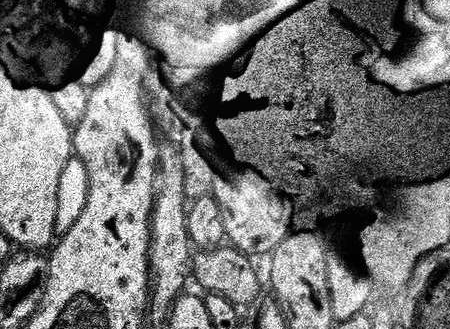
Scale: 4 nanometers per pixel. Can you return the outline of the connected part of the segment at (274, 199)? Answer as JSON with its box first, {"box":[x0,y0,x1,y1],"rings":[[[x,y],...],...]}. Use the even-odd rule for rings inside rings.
{"box":[210,170,293,256],"rings":[[[236,170],[233,174],[223,174],[215,179],[210,196],[222,214],[222,228],[227,245],[245,256],[271,255],[278,244],[282,244],[282,240],[293,233],[293,203],[281,193],[277,183],[267,173],[264,175],[255,174],[252,170]]]}

